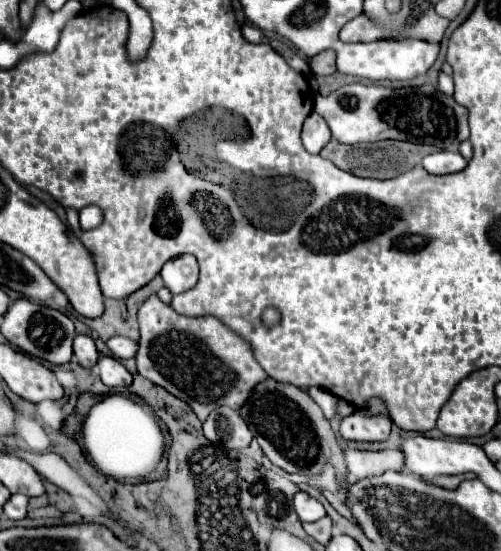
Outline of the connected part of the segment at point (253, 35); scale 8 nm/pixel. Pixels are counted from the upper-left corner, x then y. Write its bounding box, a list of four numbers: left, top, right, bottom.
[242,25,264,43]

